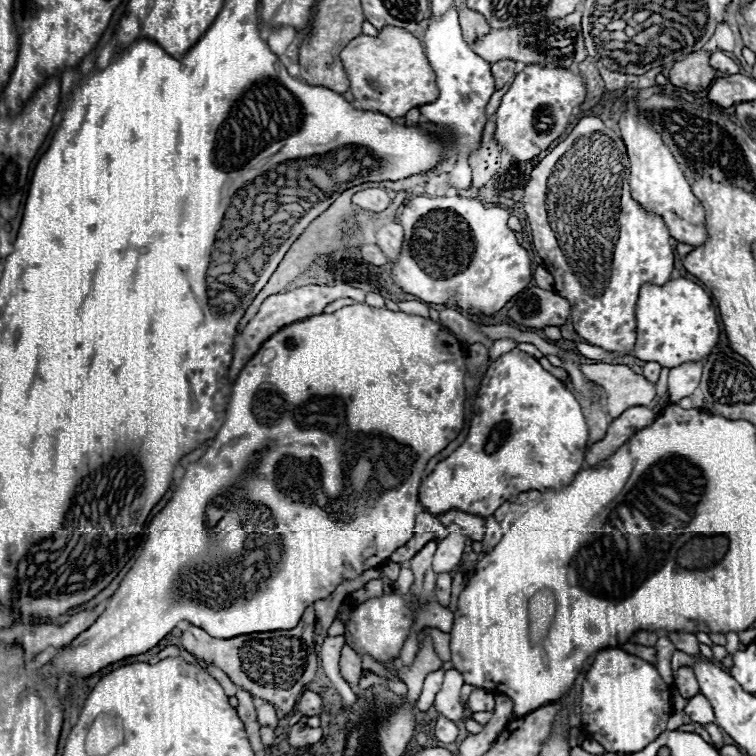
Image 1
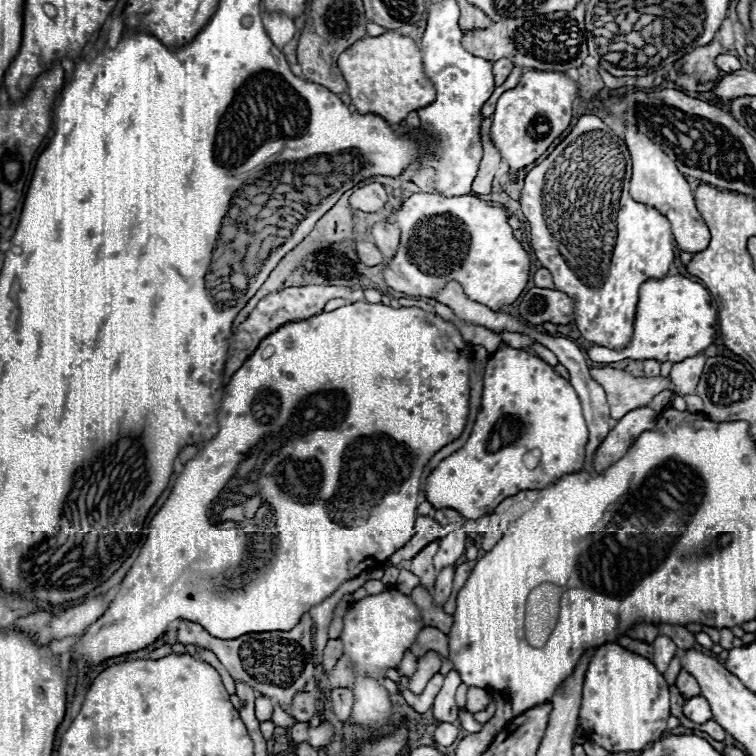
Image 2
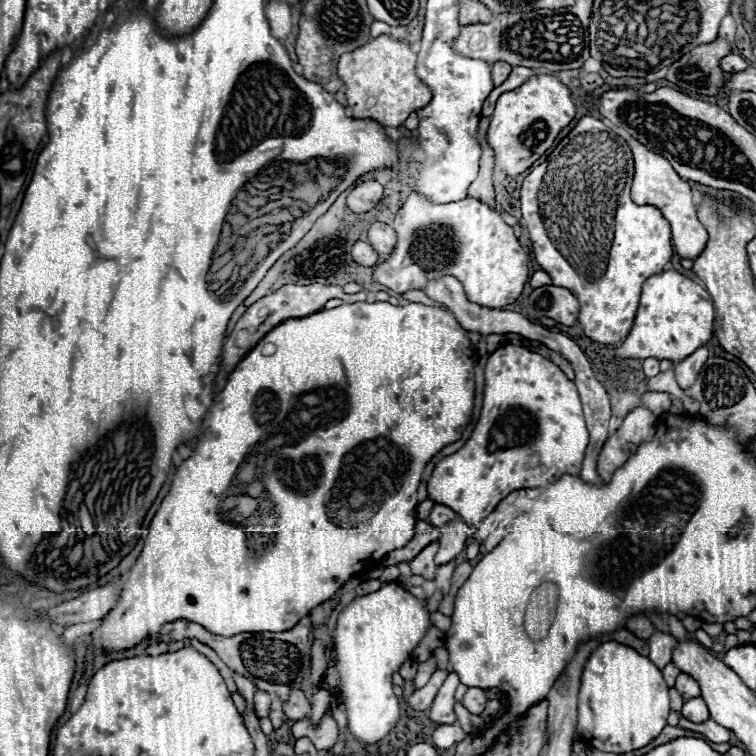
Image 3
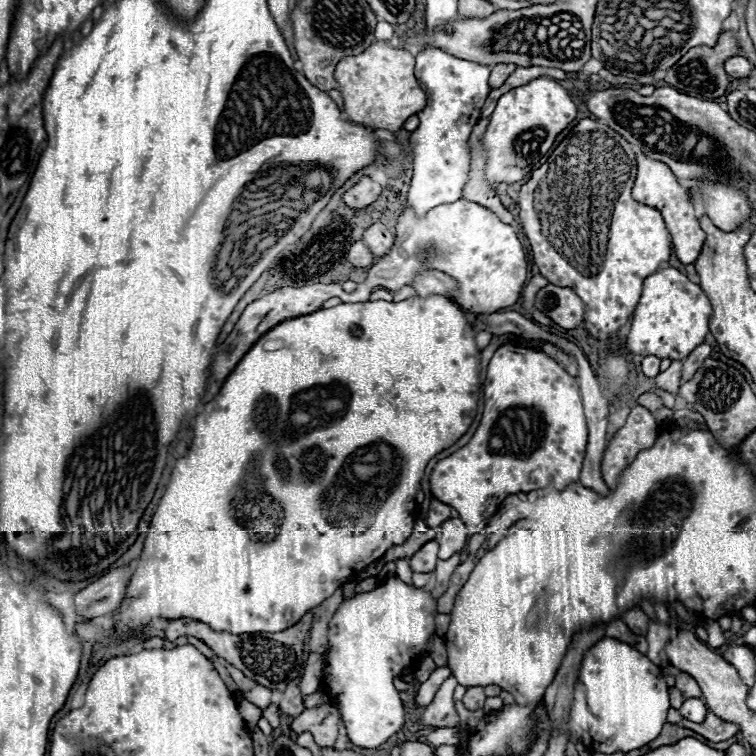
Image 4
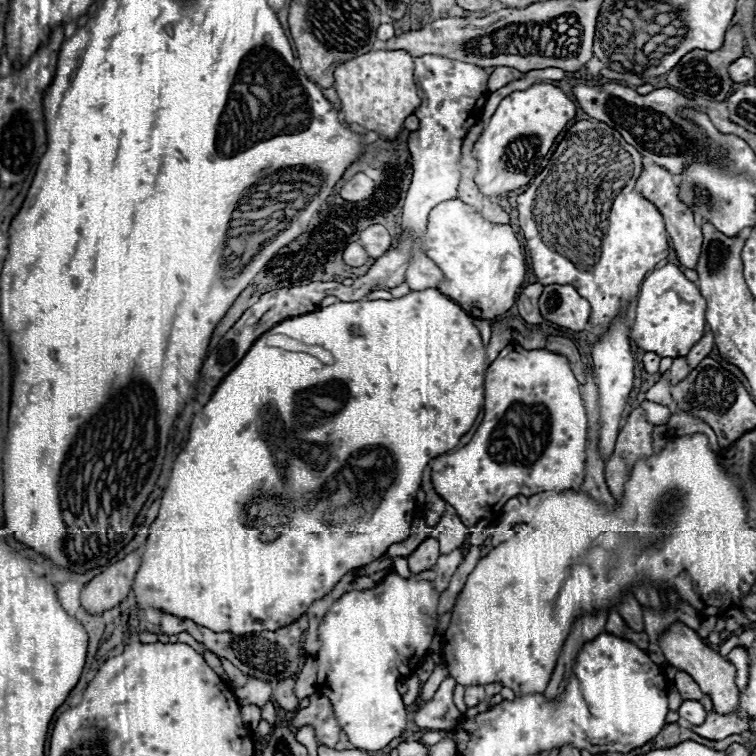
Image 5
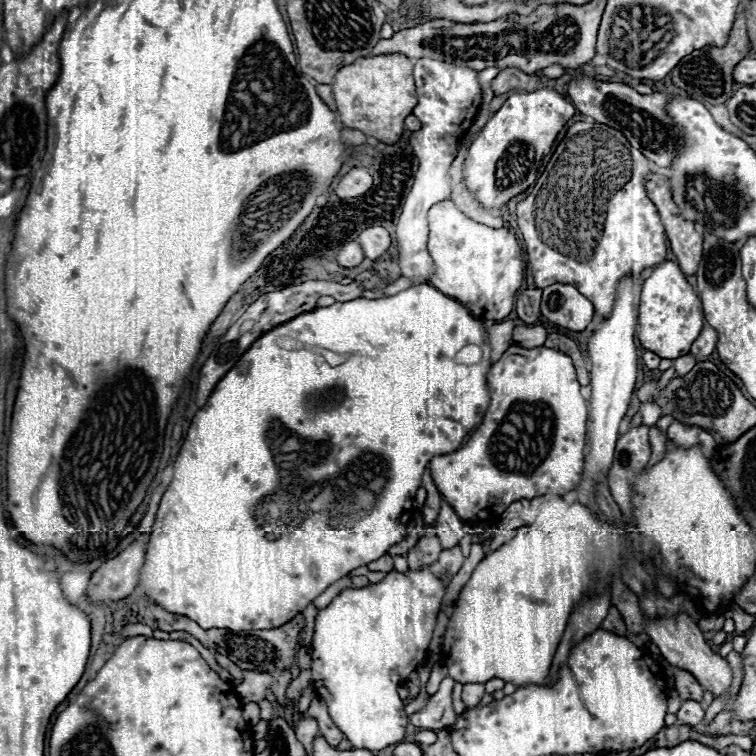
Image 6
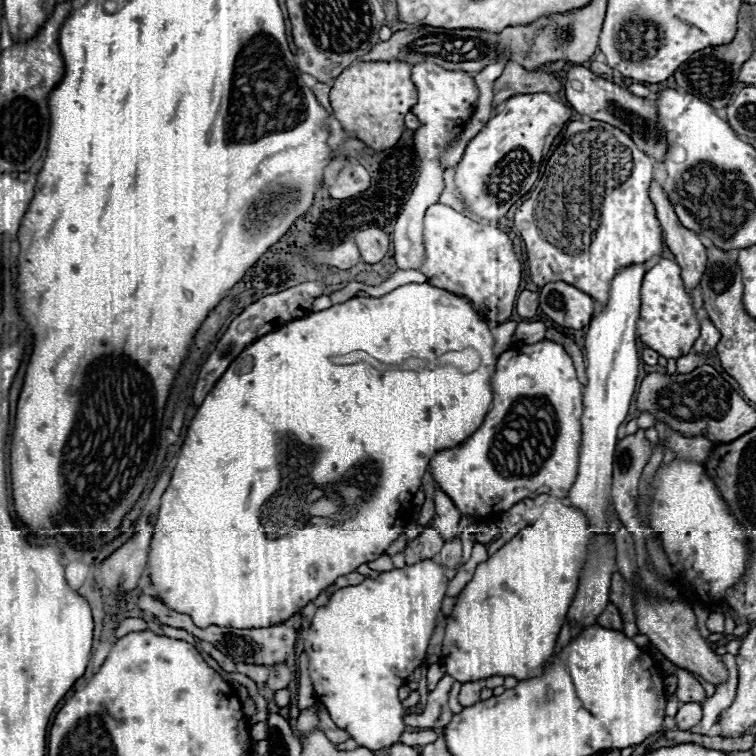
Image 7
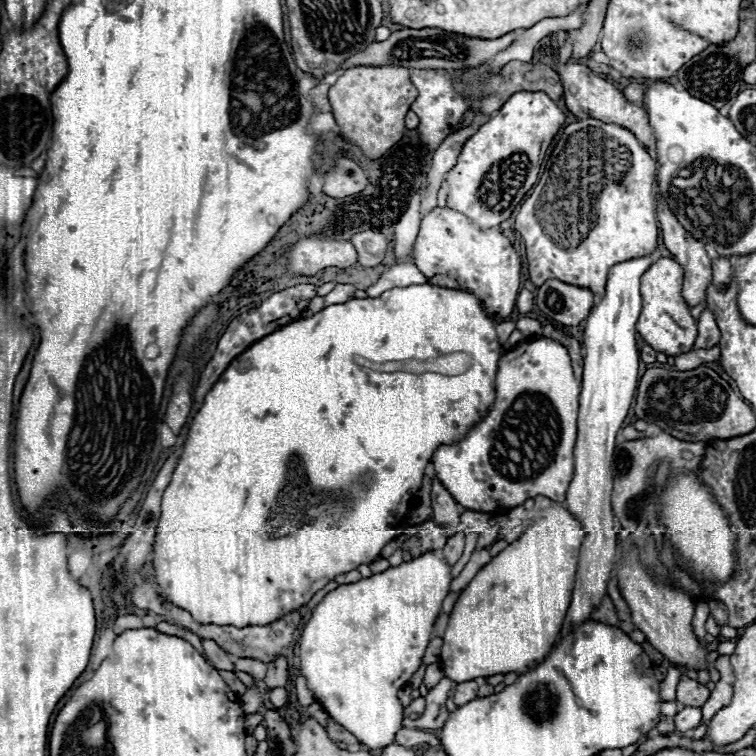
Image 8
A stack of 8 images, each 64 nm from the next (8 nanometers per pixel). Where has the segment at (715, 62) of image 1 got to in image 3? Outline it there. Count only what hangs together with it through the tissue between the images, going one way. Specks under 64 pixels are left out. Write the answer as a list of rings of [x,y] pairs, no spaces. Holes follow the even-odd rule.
[[[730,54],[730,56],[726,56],[724,60],[720,60],[720,66],[722,66],[724,72],[736,74],[736,72],[746,70],[746,68],[748,68],[748,62],[746,62],[742,56],[738,56],[738,54]]]

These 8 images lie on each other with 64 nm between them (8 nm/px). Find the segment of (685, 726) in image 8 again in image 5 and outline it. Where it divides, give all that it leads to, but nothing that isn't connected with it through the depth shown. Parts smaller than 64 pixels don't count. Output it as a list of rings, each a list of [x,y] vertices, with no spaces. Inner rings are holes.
[[[686,700],[686,702],[682,702],[678,714],[680,714],[682,720],[686,720],[690,724],[696,724],[696,726],[706,720],[706,710],[704,710],[704,706],[698,700]]]

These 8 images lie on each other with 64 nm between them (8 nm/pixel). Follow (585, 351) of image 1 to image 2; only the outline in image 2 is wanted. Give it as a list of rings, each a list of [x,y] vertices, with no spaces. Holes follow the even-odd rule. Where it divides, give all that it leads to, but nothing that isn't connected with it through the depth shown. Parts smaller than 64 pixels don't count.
[[[680,274],[664,276],[660,280],[650,278],[640,286],[640,300],[636,308],[636,322],[634,322],[634,336],[630,344],[622,350],[610,350],[604,346],[594,346],[586,350],[586,354],[594,362],[610,364],[624,358],[634,360],[658,360],[658,362],[672,362],[684,360],[684,356],[696,356],[696,352],[706,350],[714,336],[716,336],[716,308],[712,306],[712,298],[708,290],[692,282]]]

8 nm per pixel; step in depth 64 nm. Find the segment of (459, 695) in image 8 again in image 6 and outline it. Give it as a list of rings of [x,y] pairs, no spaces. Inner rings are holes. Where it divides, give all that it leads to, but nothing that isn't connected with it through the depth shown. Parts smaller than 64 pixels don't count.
[[[464,684],[462,702],[464,702],[468,708],[474,708],[474,706],[480,704],[482,694],[484,694],[484,684]]]

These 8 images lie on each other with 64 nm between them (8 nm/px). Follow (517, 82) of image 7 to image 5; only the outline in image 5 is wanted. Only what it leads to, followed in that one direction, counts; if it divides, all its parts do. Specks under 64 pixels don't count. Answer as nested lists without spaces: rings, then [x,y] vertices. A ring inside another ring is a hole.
[[[508,66],[496,68],[494,74],[492,74],[492,92],[500,90],[502,86],[506,86],[506,84],[510,84],[510,82],[514,82],[514,80],[520,80],[522,76],[524,76],[524,74],[518,72],[516,68],[508,68]]]

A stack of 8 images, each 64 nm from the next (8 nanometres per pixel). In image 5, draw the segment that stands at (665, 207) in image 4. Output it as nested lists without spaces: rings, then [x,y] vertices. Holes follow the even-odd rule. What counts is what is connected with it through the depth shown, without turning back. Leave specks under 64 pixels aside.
[[[644,164],[644,172],[640,174],[640,178],[636,182],[636,190],[662,212],[664,222],[666,222],[666,230],[670,234],[670,240],[672,240],[672,246],[676,250],[680,264],[684,268],[694,268],[698,262],[698,256],[700,256],[702,230],[696,226],[692,212],[688,212],[688,206],[678,200],[678,186],[674,184],[672,174],[666,168],[660,168],[656,164]]]

